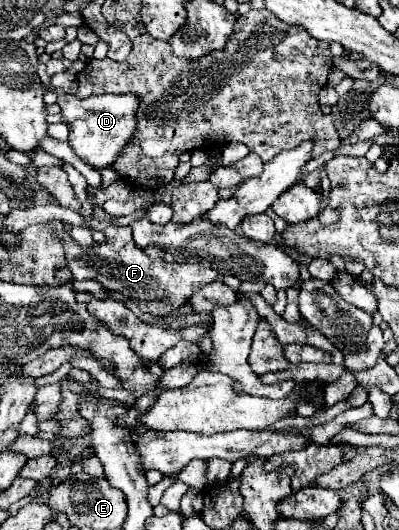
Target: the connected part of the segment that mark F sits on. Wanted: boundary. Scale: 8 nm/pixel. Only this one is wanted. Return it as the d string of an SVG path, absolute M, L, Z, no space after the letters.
M52 221L50 227L54 231L60 231L64 235L64 249L68 255L68 267L76 281L92 279L102 283L106 289L124 293L126 297L134 299L144 313L168 317L176 309L180 309L184 303L192 299L192 295L202 289L204 285L218 279L218 271L204 269L194 263L166 263L162 259L150 259L132 239L130 227L116 227L114 237L108 239L108 243L100 243L96 249L78 247L72 237L64 231L62 221Z

